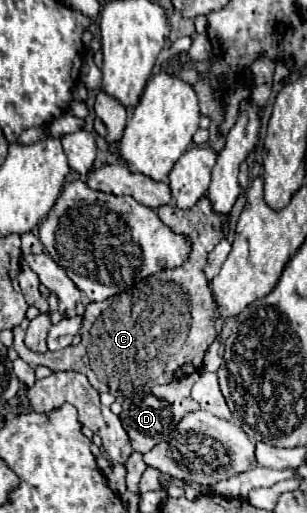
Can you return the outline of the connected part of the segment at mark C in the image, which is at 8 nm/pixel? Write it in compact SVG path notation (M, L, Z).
M202 196L198 200L198 204L194 208L188 208L188 210L180 210L174 204L164 204L164 206L158 206L156 212L166 226L172 226L172 230L186 232L190 236L192 254L186 260L186 264L180 268L174 268L174 270L162 270L160 274L152 274L144 282L138 282L138 284L144 284L144 290L140 290L138 294L124 292L124 294L116 294L112 298L106 298L104 302L90 302L86 306L86 312L84 312L84 320L82 320L82 328L80 328L82 340L78 346L66 346L64 350L47 351L44 354L24 348L24 350L18 350L18 356L22 360L26 360L32 368L44 365L50 368L52 372L60 372L60 370L82 372L88 376L90 384L98 392L100 392L102 374L104 374L106 384L108 384L108 392L116 398L128 398L128 394L146 390L148 386L174 382L178 378L184 378L184 376L200 370L200 366L204 362L204 354L216 338L216 332L214 332L214 298L212 298L212 290L208 288L208 282L204 276L204 266L206 266L206 258L208 258L210 250L224 238L226 216L216 214L212 210L212 202L208 200L208 196Z

